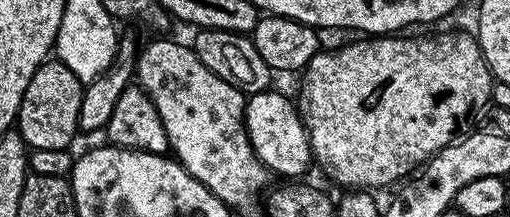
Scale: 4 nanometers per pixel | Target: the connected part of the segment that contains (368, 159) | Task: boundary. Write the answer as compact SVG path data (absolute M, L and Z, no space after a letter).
M367 37L334 51L319 50L304 68L305 75L304 122L310 133L312 159L325 171L331 184L339 183L342 189L386 187L397 179L405 180L413 167L421 168L441 150L446 135L438 135L438 127L434 127L438 111L434 111L426 87L422 87L422 79L414 79L414 47L406 47L406 40Z

